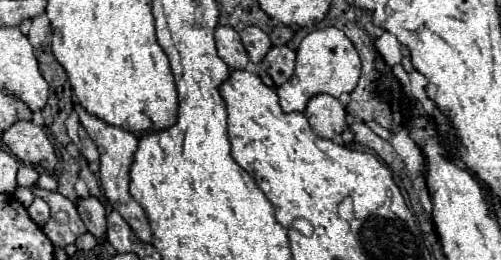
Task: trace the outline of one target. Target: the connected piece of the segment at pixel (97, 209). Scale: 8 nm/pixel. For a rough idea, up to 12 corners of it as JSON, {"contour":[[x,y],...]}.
{"contour":[[96,197],[80,199],[86,229],[106,239],[106,211]]}

